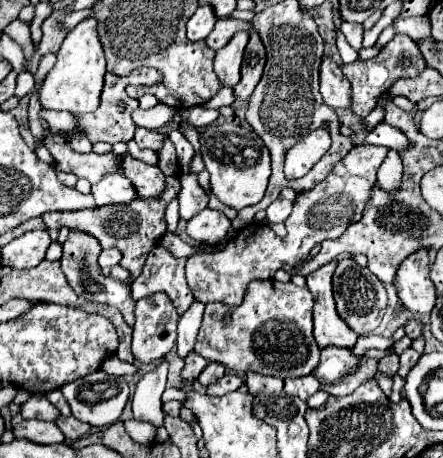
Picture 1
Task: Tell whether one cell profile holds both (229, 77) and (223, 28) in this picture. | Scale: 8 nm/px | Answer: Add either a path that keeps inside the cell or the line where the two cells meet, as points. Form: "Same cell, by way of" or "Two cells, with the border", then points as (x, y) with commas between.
Two cells, with the border (215, 52), (224, 47), (224, 45), (227, 45), (228, 41), (231, 41), (237, 32), (241, 30), (250, 31)

